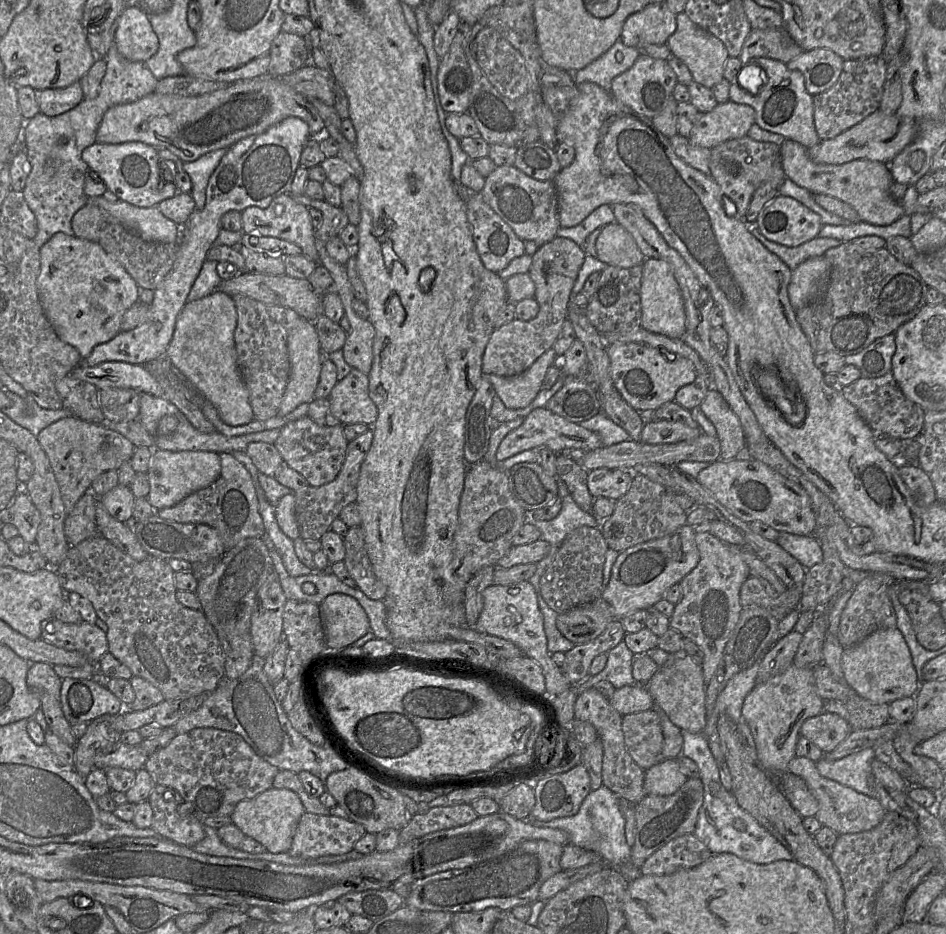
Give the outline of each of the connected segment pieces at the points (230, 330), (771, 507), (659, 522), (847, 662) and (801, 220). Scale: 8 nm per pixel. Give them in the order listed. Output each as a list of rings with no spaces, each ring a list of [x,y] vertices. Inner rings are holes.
[[[216,290],[206,297],[185,303],[165,352],[174,367],[216,408],[222,421],[231,426],[248,424],[254,419],[249,391],[237,364],[236,325],[237,311],[232,297]]]
[[[720,459],[702,469],[697,480],[727,510],[747,523],[761,522],[778,532],[800,536],[814,532],[815,516],[806,491],[759,460]]]
[[[634,473],[628,491],[616,501],[613,514],[600,523],[600,529],[608,547],[622,552],[673,533],[687,524],[687,513],[679,506],[672,491],[642,474]]]
[[[897,628],[878,630],[860,643],[844,648],[841,667],[844,682],[859,696],[875,704],[915,697],[922,682],[907,643]]]
[[[782,195],[760,211],[755,224],[766,239],[787,247],[818,237],[824,225],[818,214],[796,199]]]

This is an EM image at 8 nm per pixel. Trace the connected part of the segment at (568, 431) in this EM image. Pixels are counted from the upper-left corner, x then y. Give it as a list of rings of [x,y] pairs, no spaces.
[[[540,407],[531,411],[525,417],[523,424],[511,431],[502,440],[496,452],[496,458],[499,463],[502,463],[505,459],[520,452],[539,447],[547,447],[557,453],[572,448],[592,451],[602,447],[602,442],[597,433],[580,426],[578,423],[565,419],[547,407]]]

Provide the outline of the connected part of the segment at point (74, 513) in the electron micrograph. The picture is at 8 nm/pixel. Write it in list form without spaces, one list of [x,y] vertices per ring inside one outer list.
[[[88,491],[79,499],[73,510],[66,515],[64,533],[70,547],[98,535],[95,523],[98,499],[91,491]]]

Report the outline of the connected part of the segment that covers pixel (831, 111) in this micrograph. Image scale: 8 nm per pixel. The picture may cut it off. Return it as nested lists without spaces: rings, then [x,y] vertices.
[[[882,57],[845,60],[843,72],[829,90],[813,96],[814,124],[821,140],[833,139],[880,109],[888,63]]]

